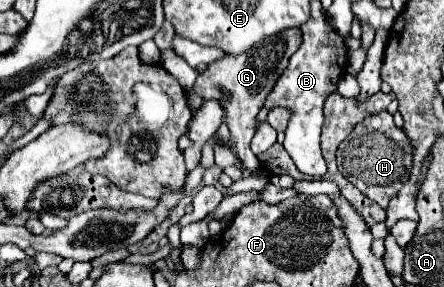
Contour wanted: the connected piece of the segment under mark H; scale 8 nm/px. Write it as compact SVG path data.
M380 112L376 116L368 116L358 126L354 126L354 132L350 132L350 136L338 146L336 162L344 178L348 178L370 200L386 208L390 198L394 198L410 180L412 150L414 148L410 146L404 128L398 128L394 124L392 114Z

